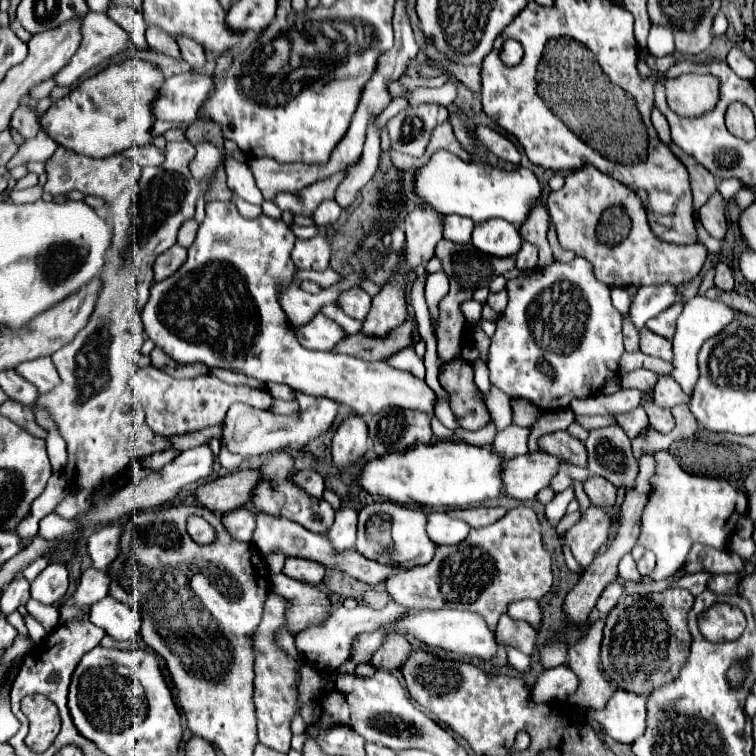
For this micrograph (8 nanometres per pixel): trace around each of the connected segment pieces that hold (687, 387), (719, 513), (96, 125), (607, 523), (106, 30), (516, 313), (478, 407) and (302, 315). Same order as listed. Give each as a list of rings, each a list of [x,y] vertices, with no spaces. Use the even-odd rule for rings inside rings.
[[[695,296],[693,300],[689,300],[685,304],[681,316],[677,318],[677,332],[673,336],[673,352],[675,352],[673,366],[675,366],[675,370],[671,372],[671,376],[681,384],[683,392],[687,392],[687,394],[693,392],[693,386],[699,376],[697,352],[701,350],[703,342],[709,336],[715,336],[717,332],[721,332],[721,328],[725,328],[733,320],[733,316],[735,316],[735,312],[727,304],[723,304],[721,300],[709,300],[705,296]]]
[[[667,450],[661,454],[657,476],[653,478],[655,490],[649,498],[649,508],[645,508],[645,516],[641,518],[643,528],[639,536],[639,544],[657,554],[657,568],[649,574],[651,580],[671,576],[685,562],[687,552],[695,542],[725,548],[739,518],[747,514],[747,494],[743,490],[737,490],[725,480],[691,476],[679,468]]]
[[[131,58],[125,64],[111,64],[103,72],[83,80],[69,96],[51,104],[37,122],[57,144],[91,158],[105,158],[119,154],[131,146],[149,142],[149,128],[153,116],[149,102],[157,96],[163,74],[149,62]]]
[[[591,506],[583,518],[567,530],[567,544],[579,562],[579,566],[589,566],[589,562],[595,558],[601,544],[607,542],[613,528],[613,518],[609,512],[605,512],[599,506]]]
[[[89,12],[83,20],[83,42],[71,62],[55,76],[57,86],[73,86],[83,72],[101,66],[111,56],[129,50],[129,36],[107,14]]]
[[[573,258],[571,262],[553,262],[545,268],[537,268],[527,278],[515,278],[507,282],[509,304],[499,316],[497,332],[491,338],[489,348],[489,372],[491,384],[501,388],[509,398],[529,400],[539,410],[563,410],[571,400],[595,396],[607,380],[617,376],[619,358],[623,350],[621,314],[613,308],[609,288],[593,276],[593,268],[585,258]]]
[[[455,356],[441,364],[439,382],[449,394],[451,410],[461,428],[479,430],[491,422],[485,398],[473,380],[473,366],[467,360]]]
[[[353,272],[349,276],[345,276],[343,282],[331,286],[331,288],[325,288],[321,290],[319,294],[309,294],[309,292],[303,292],[299,288],[299,280],[293,280],[291,288],[285,290],[281,294],[281,306],[285,308],[285,314],[289,316],[289,322],[295,326],[295,328],[301,328],[305,324],[309,324],[313,320],[313,316],[319,312],[319,308],[323,304],[331,304],[337,300],[337,296],[343,292],[343,290],[349,290],[353,288],[357,282],[361,280],[361,272]]]

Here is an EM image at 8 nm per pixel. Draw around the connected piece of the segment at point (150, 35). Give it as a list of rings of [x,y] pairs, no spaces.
[[[153,28],[147,30],[147,42],[153,50],[161,52],[161,54],[167,54],[175,60],[183,60],[181,58],[181,50],[179,50],[179,44],[175,40],[169,40],[167,36],[161,36],[161,32],[153,32]]]

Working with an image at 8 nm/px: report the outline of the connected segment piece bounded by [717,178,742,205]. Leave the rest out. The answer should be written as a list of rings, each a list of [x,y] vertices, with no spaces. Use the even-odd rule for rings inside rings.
[[[723,179],[719,182],[717,190],[729,205],[735,193],[742,188],[741,182],[737,179]]]

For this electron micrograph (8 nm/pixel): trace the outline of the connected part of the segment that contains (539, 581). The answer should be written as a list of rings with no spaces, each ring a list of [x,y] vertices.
[[[519,506],[491,526],[471,530],[457,546],[437,546],[429,564],[409,570],[401,568],[385,582],[385,590],[409,610],[453,608],[477,612],[495,632],[509,604],[525,598],[541,600],[551,590],[551,584],[551,554],[541,542],[537,514],[527,506]]]

